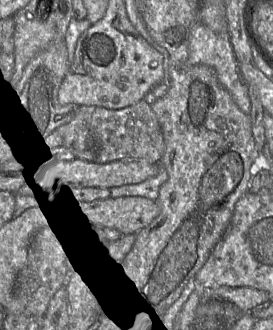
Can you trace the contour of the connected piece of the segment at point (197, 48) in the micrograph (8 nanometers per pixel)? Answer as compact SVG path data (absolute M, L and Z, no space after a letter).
M195 23L189 32L187 64L204 64L213 68L218 81L239 109L249 114L249 89L239 72L228 31L217 34L202 23Z

